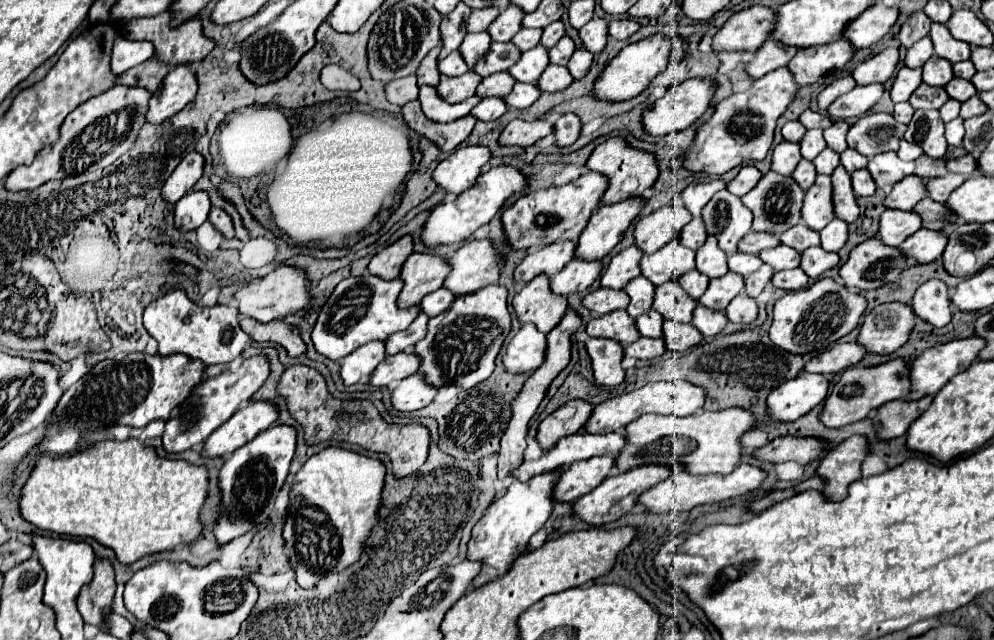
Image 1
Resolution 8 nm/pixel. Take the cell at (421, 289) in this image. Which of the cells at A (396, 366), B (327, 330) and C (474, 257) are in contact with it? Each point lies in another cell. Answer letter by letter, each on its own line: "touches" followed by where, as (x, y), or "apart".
A: apart
B: touches (399, 295)
C: touches (449, 271)

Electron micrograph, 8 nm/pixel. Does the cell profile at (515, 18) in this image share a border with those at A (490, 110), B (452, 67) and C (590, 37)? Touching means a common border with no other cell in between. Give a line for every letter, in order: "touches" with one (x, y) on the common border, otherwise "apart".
A: apart
B: apart
C: apart

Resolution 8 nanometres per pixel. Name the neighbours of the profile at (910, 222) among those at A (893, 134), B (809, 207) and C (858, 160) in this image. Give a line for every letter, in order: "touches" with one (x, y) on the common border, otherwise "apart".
A: apart
B: apart
C: apart

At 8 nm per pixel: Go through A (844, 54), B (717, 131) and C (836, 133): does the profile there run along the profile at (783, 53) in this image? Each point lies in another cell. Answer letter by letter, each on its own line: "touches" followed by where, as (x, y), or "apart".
A: touches (793, 57)
B: touches (771, 71)
C: apart

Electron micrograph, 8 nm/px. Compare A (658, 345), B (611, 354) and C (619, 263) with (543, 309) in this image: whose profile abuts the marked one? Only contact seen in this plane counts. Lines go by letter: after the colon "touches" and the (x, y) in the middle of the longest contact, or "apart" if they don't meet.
A: apart
B: apart
C: apart

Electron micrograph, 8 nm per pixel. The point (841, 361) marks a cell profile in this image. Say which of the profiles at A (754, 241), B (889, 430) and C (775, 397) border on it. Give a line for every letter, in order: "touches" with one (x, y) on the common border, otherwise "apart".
A: apart
B: apart
C: touches (813, 372)

